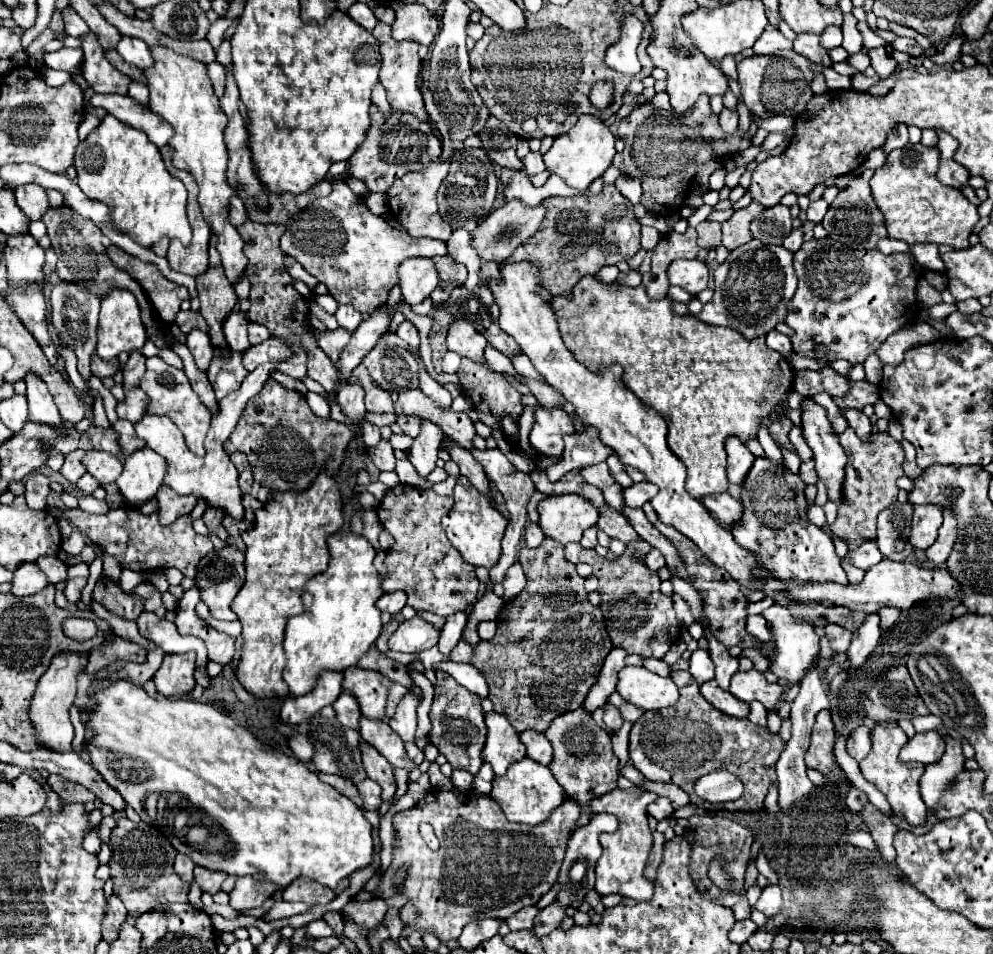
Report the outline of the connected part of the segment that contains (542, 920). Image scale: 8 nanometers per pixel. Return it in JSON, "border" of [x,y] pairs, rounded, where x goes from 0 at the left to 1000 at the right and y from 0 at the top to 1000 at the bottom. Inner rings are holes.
{"border":[[[556,945],[552,948],[550,952],[546,952],[538,964],[538,977],[542,981],[548,981],[548,979],[554,979],[556,975],[560,975],[566,964],[570,960],[570,950],[562,948],[562,945]]]}

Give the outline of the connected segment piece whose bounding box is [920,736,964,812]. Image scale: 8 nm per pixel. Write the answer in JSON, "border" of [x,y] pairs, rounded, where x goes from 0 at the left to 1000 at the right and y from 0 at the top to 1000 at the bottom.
{"border":[[[953,771],[953,786],[947,799],[935,801],[928,816],[926,816],[926,830],[928,839],[933,841],[935,849],[939,851],[941,845],[947,841],[951,830],[961,822],[961,813],[971,805],[969,782],[961,774]]]}

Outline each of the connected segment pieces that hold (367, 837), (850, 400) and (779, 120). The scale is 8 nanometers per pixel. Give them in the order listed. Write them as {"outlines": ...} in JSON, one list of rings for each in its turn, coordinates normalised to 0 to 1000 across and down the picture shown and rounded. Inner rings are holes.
{"outlines":[[[[129,713],[111,715],[93,727],[91,734],[97,738],[83,744],[83,748],[89,748],[87,765],[93,769],[85,782],[91,801],[123,832],[127,843],[131,843],[145,862],[155,864],[163,874],[169,870],[167,878],[173,887],[179,893],[189,895],[199,908],[226,912],[228,916],[238,918],[252,916],[258,922],[274,922],[282,931],[290,929],[300,918],[318,920],[322,927],[338,931],[344,920],[375,904],[375,868],[356,841],[322,820],[302,797],[264,780],[248,763],[240,761],[232,751],[220,746],[211,738],[151,730],[141,717]],[[177,839],[197,841],[193,845],[199,845],[201,851],[209,853],[226,870],[230,885],[220,887],[220,891],[213,893],[193,889],[183,881],[173,881],[171,868],[175,853],[181,849],[175,843]]],[[[868,398],[868,400],[858,400],[856,411],[848,417],[840,417],[840,421],[844,426],[854,426],[854,428],[868,430],[872,423],[882,423],[884,417],[886,417],[884,415],[884,405]]],[[[779,122],[779,124],[773,124],[773,126],[761,124],[761,130],[765,134],[771,134],[773,138],[790,138],[792,134],[796,134],[800,130],[800,126],[792,124],[792,122]]]]}

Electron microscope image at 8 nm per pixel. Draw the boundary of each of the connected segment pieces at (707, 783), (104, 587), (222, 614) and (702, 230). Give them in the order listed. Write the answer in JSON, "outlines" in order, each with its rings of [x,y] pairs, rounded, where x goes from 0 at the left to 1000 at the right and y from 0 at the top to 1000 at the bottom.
{"outlines":[[[[731,806],[720,807],[701,818],[699,828],[713,841],[737,841],[749,830],[749,822]]],[[[103,604],[97,610],[95,616],[95,629],[99,629],[103,635],[107,635],[109,639],[117,642],[119,646],[127,648],[127,650],[137,650],[141,646],[141,642],[145,639],[145,629],[133,621],[125,621],[121,616],[121,610]]],[[[232,570],[224,577],[213,577],[201,587],[197,612],[216,648],[238,650],[232,633],[246,612],[246,579]]],[[[705,233],[701,237],[703,243],[703,258],[705,260],[721,260],[725,256],[725,235],[717,235],[717,233]]]]}

